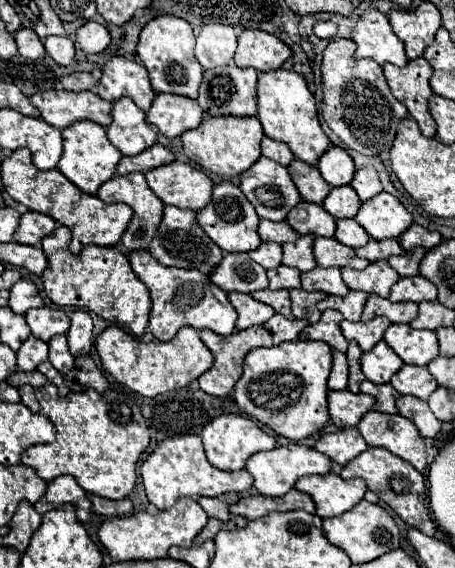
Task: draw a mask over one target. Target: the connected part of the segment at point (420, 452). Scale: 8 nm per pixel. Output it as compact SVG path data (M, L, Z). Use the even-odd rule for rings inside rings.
M369 411L357 425L369 447L383 447L409 461L419 473L427 469L425 443L413 421L403 415L383 415Z

